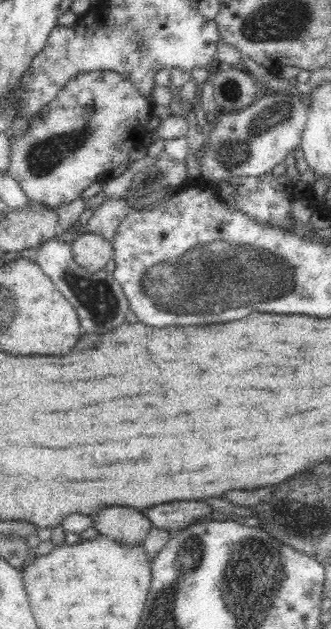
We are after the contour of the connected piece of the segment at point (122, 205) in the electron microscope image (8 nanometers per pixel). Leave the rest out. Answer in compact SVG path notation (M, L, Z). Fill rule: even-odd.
M110 198L95 210L89 222L78 228L85 233L100 234L111 241L115 236L116 228L125 220L129 210L130 204L125 198Z

